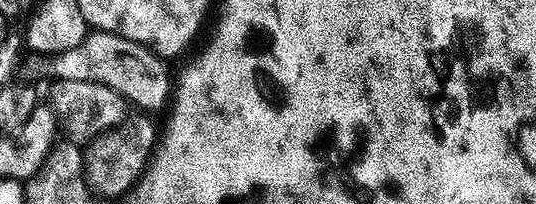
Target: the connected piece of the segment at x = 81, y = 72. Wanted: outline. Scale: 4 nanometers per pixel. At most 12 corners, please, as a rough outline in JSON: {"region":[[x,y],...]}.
{"region":[[91,29],[68,52],[26,57],[23,79],[104,84],[146,112],[167,105],[167,63]]}

